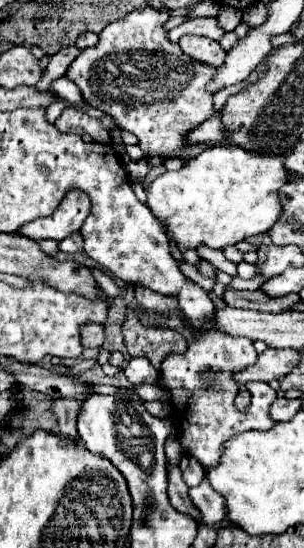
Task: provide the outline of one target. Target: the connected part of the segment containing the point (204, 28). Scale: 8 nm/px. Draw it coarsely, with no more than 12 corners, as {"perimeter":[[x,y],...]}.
{"perimeter":[[215,17],[185,21],[171,29],[167,39],[177,43],[183,35],[219,41],[225,31]]}

